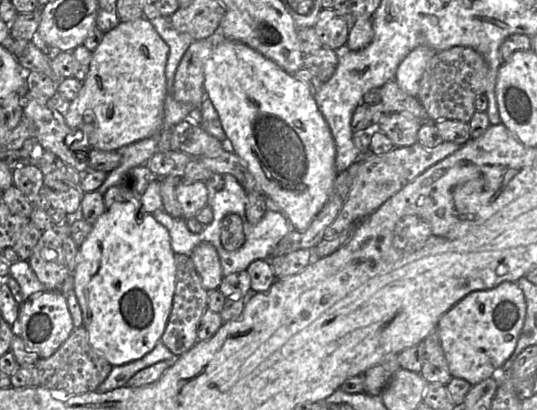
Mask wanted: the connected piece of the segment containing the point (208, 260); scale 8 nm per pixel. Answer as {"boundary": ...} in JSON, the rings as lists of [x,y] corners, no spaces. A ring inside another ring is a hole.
{"boundary":[[[208,242],[198,244],[190,257],[203,287],[206,290],[217,289],[222,281],[222,267],[215,247]]]}

